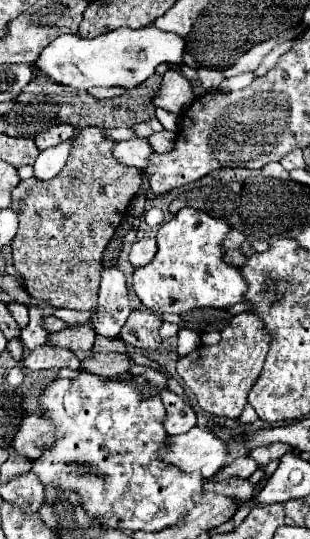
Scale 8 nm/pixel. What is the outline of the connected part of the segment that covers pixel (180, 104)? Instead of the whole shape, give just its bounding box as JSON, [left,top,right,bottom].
[152,68,194,112]

